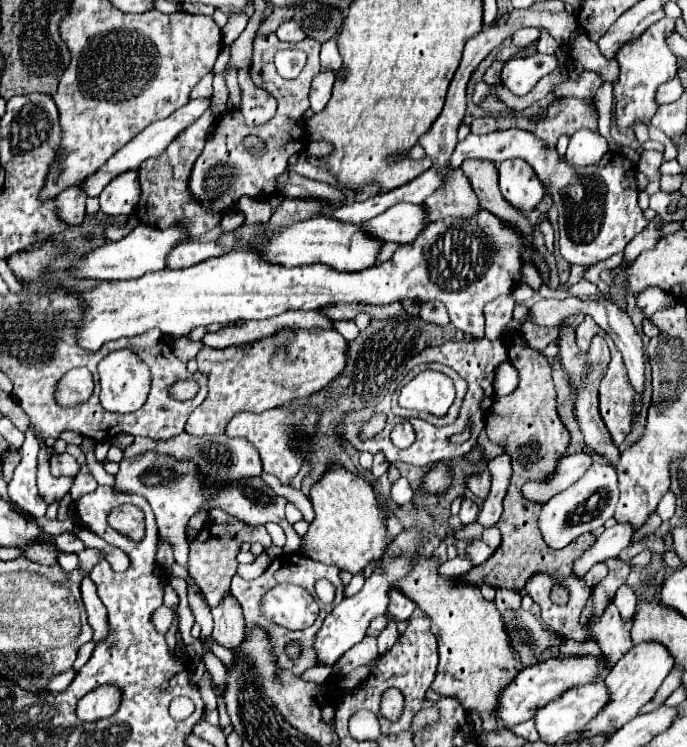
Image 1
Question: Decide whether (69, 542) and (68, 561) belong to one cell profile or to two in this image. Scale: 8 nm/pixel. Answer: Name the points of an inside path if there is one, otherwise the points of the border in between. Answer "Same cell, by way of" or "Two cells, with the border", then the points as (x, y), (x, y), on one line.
Two cells, with the border (55, 546), (60, 547), (60, 549), (64, 550), (65, 552), (74, 552), (75, 554), (79, 555)

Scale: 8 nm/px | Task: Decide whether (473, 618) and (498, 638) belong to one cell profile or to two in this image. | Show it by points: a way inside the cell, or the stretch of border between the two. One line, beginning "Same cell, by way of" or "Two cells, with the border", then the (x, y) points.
Same cell, by way of (485, 632)

